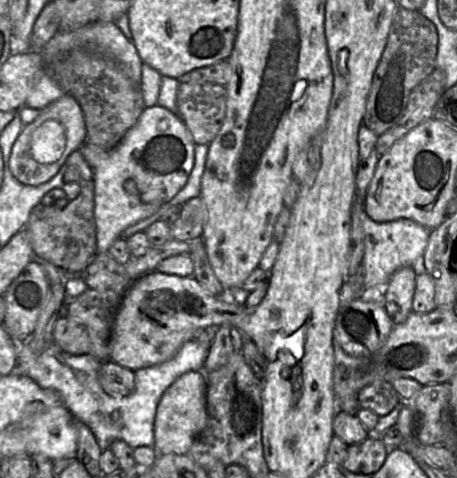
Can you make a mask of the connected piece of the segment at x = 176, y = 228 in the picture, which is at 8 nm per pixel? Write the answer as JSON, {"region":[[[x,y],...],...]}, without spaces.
{"region":[[[195,197],[182,205],[179,218],[170,226],[172,239],[191,241],[202,238],[206,222],[206,208],[201,197]]]}

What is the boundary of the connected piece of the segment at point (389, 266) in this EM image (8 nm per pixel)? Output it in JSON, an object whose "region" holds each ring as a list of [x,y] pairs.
{"region":[[[363,212],[362,224],[365,250],[361,268],[365,289],[384,288],[395,271],[405,266],[413,266],[425,253],[430,230],[413,220],[402,218],[388,222],[375,222],[366,212]]]}

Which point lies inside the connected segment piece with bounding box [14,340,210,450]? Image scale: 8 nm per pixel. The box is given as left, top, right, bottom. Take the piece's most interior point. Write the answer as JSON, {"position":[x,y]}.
{"position":[74,378]}

